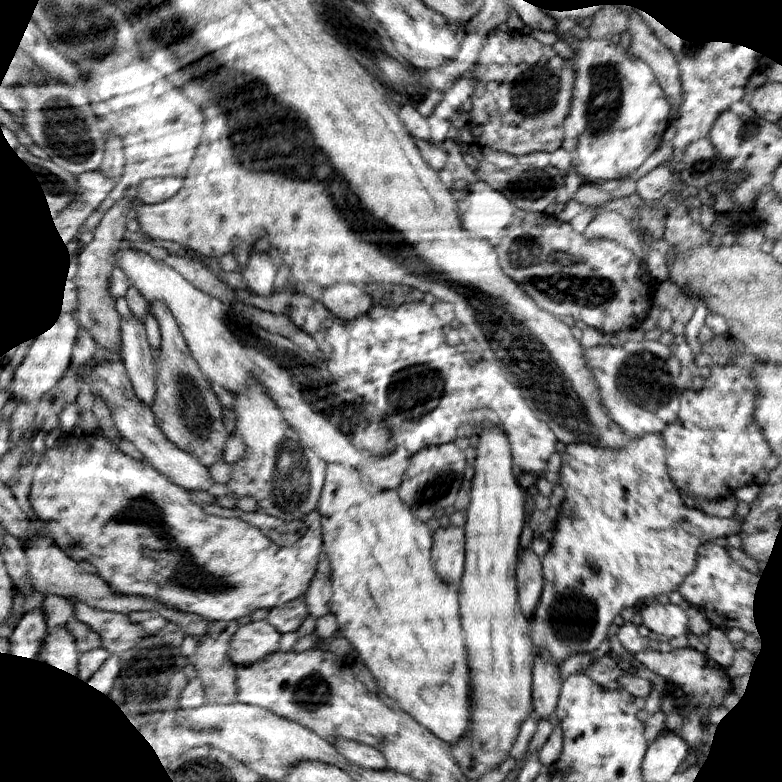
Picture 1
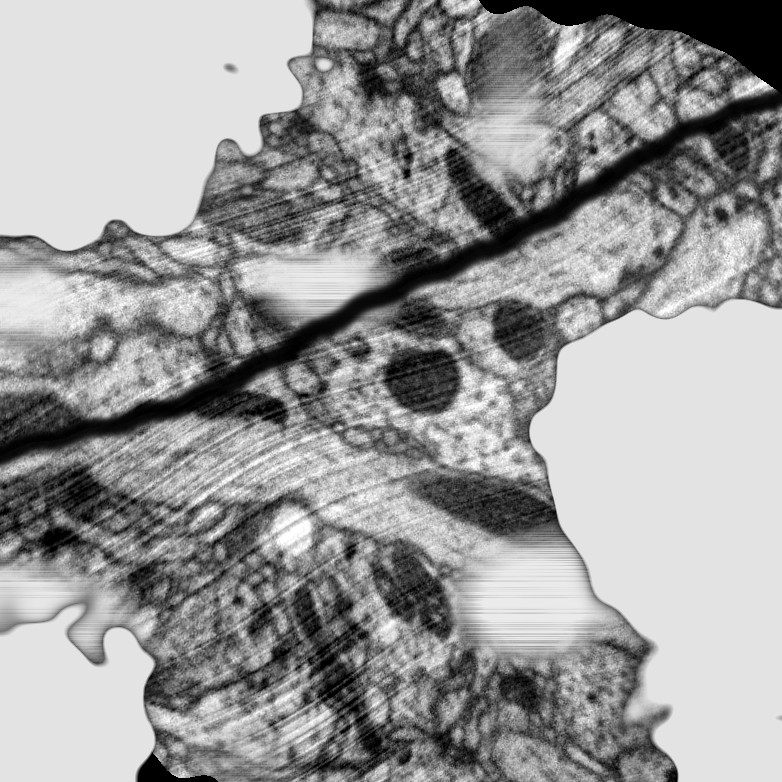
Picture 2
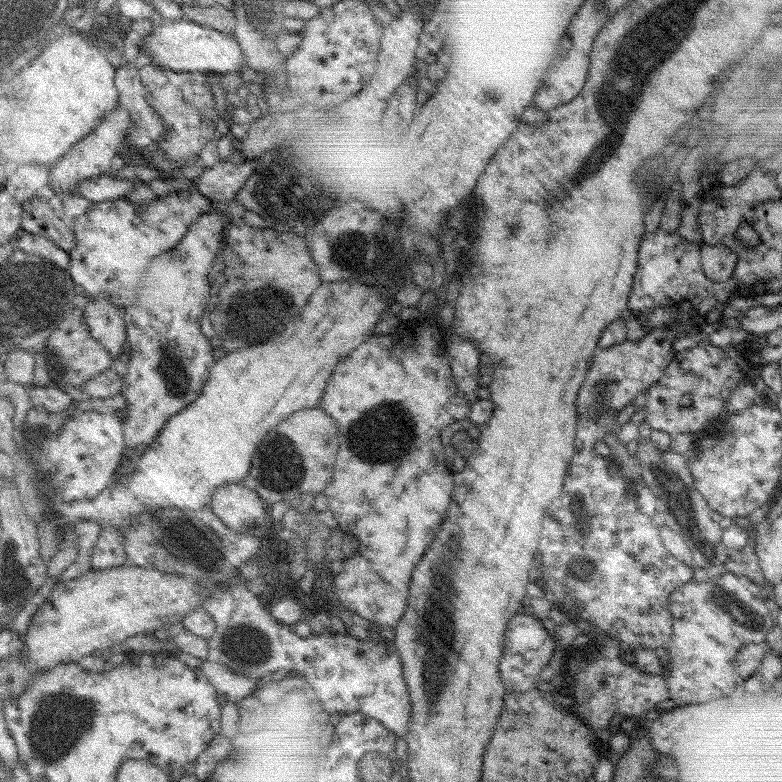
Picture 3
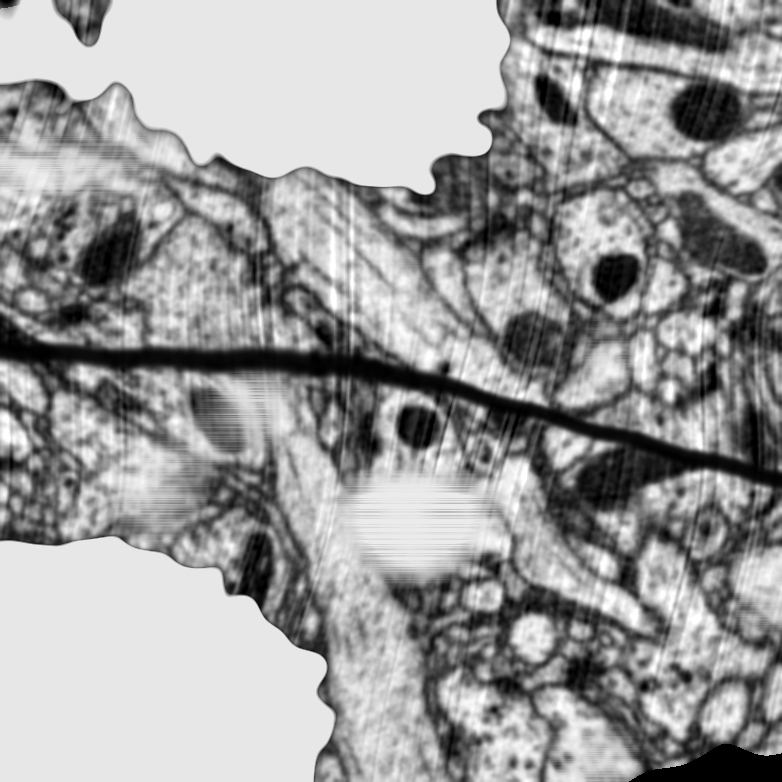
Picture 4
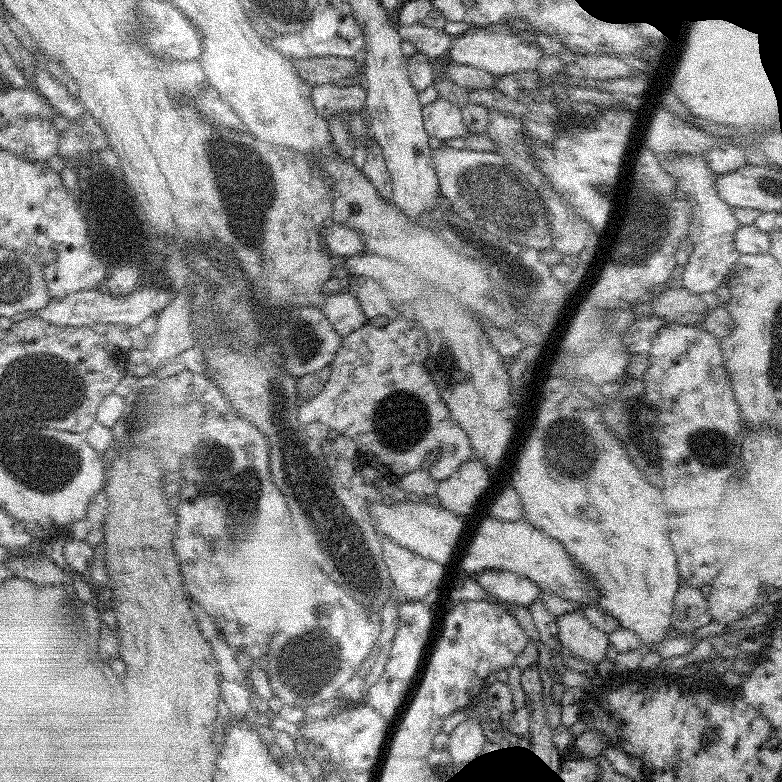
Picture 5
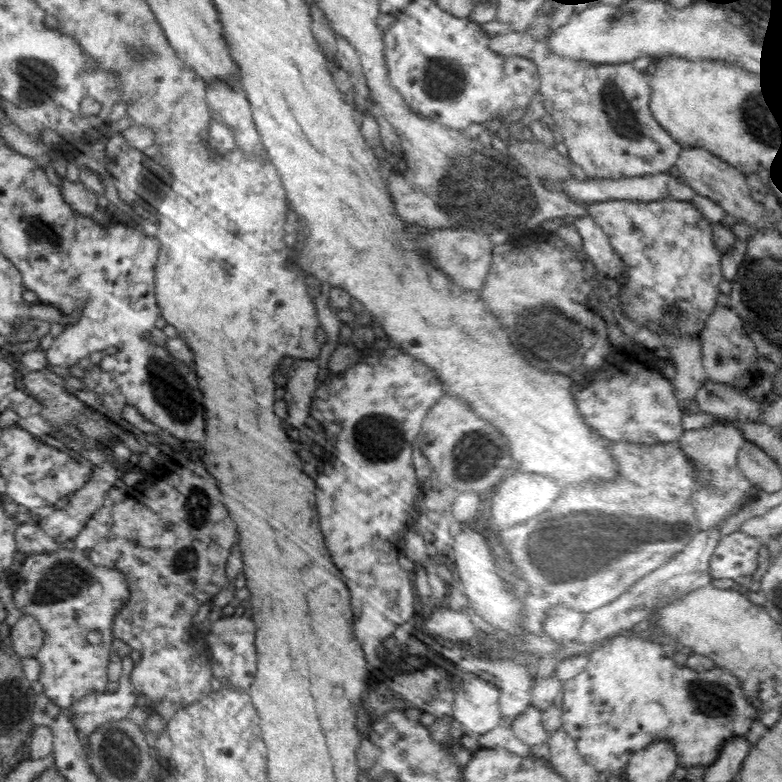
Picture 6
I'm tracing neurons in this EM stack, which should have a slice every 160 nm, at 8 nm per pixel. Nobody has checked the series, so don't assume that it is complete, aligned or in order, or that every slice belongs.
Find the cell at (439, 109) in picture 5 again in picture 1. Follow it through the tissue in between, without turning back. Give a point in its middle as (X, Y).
(136, 357)

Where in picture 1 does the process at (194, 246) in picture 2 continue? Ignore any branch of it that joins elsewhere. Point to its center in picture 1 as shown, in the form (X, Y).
(188, 413)

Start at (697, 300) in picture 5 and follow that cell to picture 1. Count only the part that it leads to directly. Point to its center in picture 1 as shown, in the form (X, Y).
(213, 668)

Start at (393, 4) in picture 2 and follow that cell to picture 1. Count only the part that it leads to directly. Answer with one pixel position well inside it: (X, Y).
(16, 561)

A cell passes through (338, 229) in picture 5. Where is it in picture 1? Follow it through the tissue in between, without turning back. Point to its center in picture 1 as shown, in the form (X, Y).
(260, 276)

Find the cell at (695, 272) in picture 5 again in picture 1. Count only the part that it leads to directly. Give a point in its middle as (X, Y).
(120, 635)

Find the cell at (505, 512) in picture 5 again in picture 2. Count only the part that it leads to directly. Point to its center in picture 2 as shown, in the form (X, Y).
(580, 319)

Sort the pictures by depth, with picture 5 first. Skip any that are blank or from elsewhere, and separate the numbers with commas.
5, 1, 2, 3, 6, 4

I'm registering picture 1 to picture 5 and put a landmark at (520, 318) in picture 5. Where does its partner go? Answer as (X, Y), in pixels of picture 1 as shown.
(301, 478)

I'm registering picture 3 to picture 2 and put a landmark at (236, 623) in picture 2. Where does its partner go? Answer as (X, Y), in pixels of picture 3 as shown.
(685, 391)

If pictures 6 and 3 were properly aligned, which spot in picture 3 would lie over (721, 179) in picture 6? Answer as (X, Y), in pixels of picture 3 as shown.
(66, 188)

